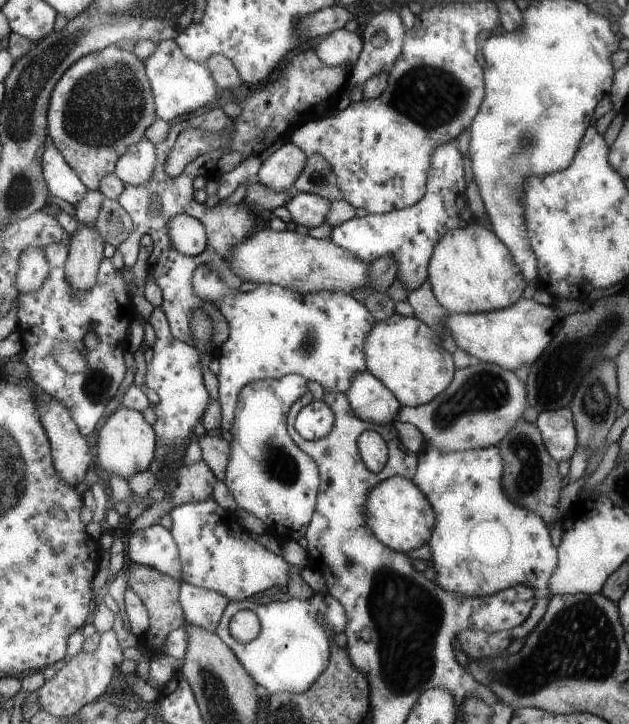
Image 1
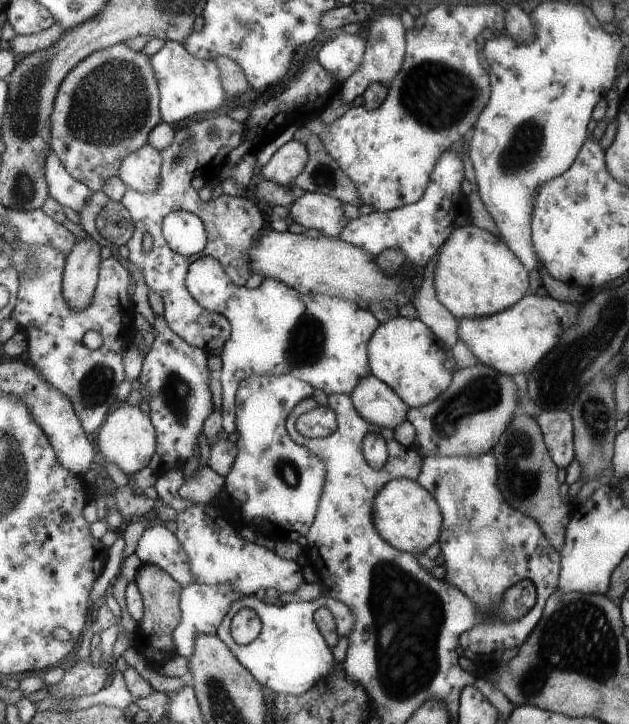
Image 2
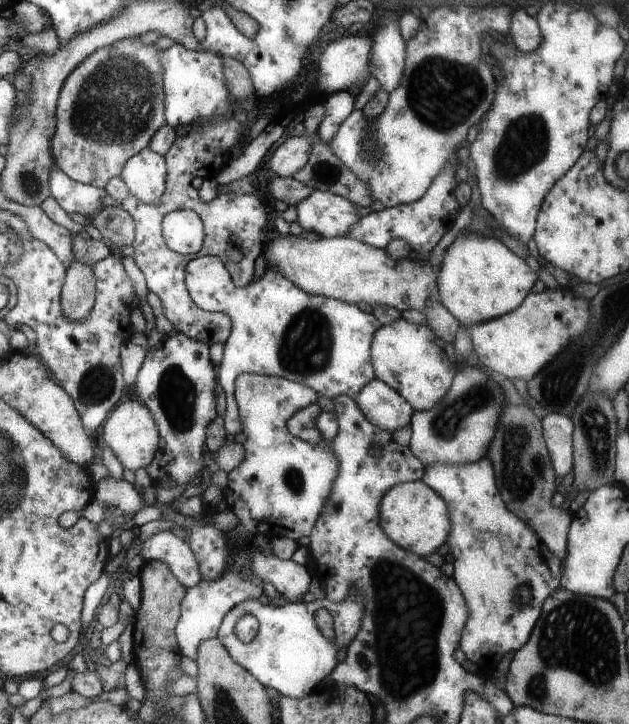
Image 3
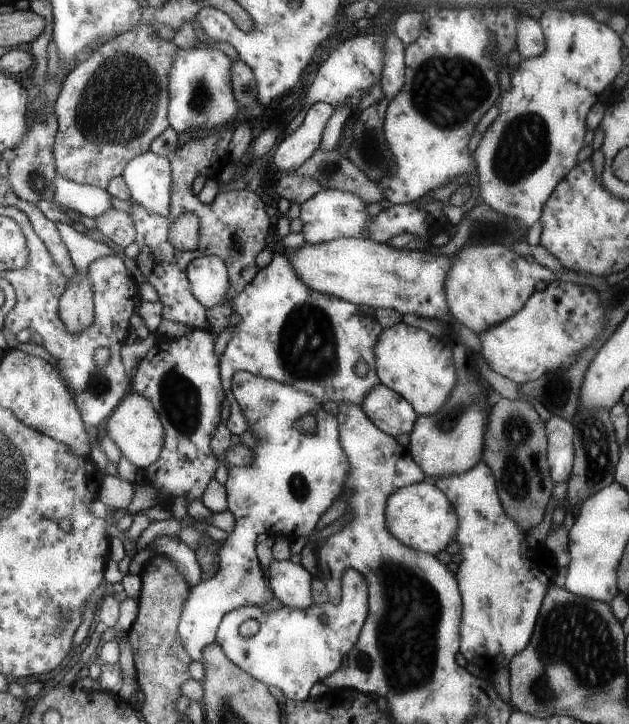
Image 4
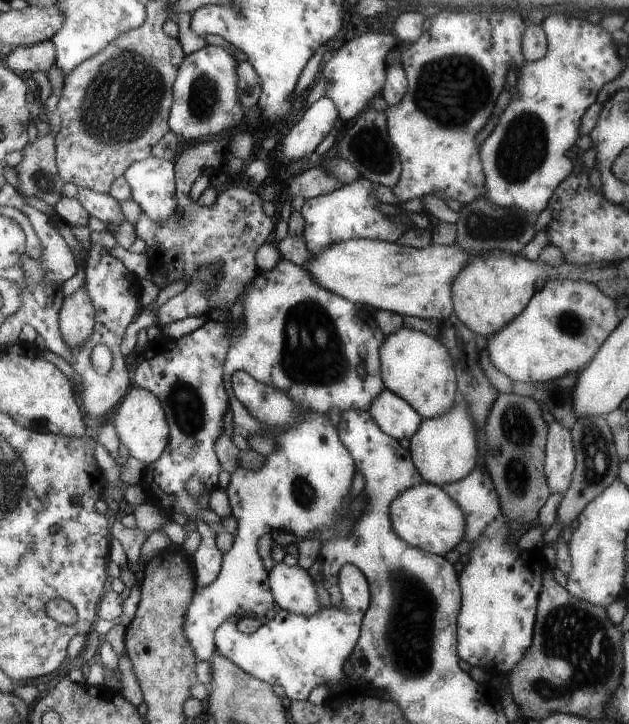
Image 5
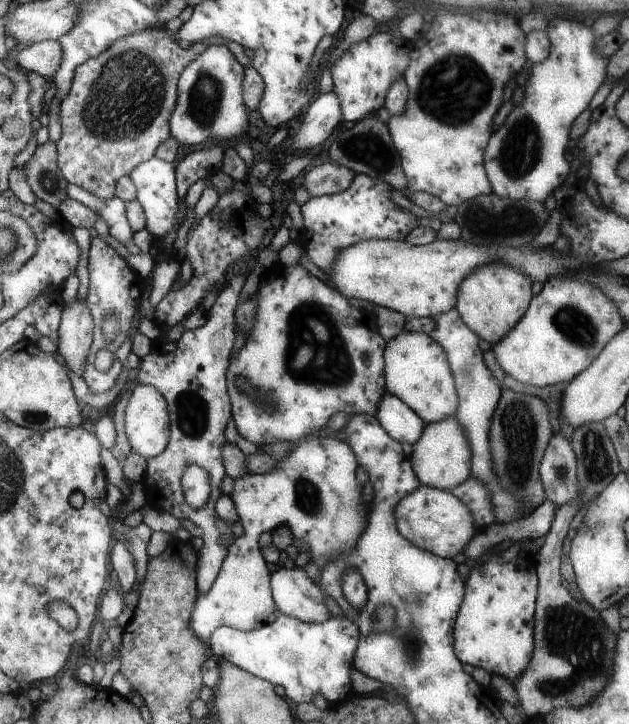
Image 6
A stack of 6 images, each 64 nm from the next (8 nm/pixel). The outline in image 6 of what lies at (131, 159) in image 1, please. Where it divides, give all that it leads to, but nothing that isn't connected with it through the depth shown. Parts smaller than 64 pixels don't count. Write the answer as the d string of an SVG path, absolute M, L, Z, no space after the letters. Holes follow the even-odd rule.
M153 158L145 164L141 164L135 172L131 172L131 178L135 180L137 188L139 188L139 202L143 204L147 216L149 216L149 226L147 230L159 240L165 238L173 228L179 228L181 224L177 224L177 216L179 216L179 208L181 208L181 196L179 196L179 184L177 184L177 168L161 158Z

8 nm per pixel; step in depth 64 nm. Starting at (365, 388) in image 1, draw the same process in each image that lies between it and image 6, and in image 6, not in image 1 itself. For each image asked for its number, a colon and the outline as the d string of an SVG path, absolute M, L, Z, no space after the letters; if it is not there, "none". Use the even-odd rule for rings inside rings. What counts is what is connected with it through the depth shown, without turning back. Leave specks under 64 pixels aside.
2: M373 374L361 378L361 382L357 382L357 390L353 390L349 398L353 400L353 408L357 408L367 424L395 430L395 426L407 420L407 406L393 390L373 378Z
3: M373 378L373 382L369 382L369 386L361 390L361 394L357 394L353 400L365 414L365 420L369 420L369 424L379 430L393 434L395 430L409 426L409 418L413 414L411 406L377 378Z
4: M383 384L375 386L365 396L365 402L361 404L361 408L365 410L369 420L381 432L385 432L393 438L397 438L399 434L413 432L417 412L413 410L413 406L407 400L403 400L401 396L397 396L393 390L389 390Z
5: M383 390L373 400L367 412L375 418L377 426L395 440L401 440L401 438L411 440L411 436L419 430L423 420L403 398L399 398L391 390Z
6: M387 394L381 400L381 406L375 414L375 418L381 422L381 426L387 430L387 434L397 442L409 442L411 446L419 440L423 434L425 422L399 398Z

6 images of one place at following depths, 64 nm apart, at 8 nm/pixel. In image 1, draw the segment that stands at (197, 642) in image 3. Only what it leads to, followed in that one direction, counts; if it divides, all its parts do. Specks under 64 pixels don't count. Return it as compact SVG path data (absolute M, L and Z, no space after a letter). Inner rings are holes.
M189 584L181 586L181 598L179 598L183 610L185 610L185 618L187 624L181 626L179 630L171 632L171 636L167 636L167 644L161 650L161 654L165 656L173 656L177 660L185 660L187 656L187 648L189 648L189 624L191 626L203 626L209 632L217 632L223 614L227 610L227 606L231 604L229 598L225 594L219 592L209 592L203 588L193 588Z

